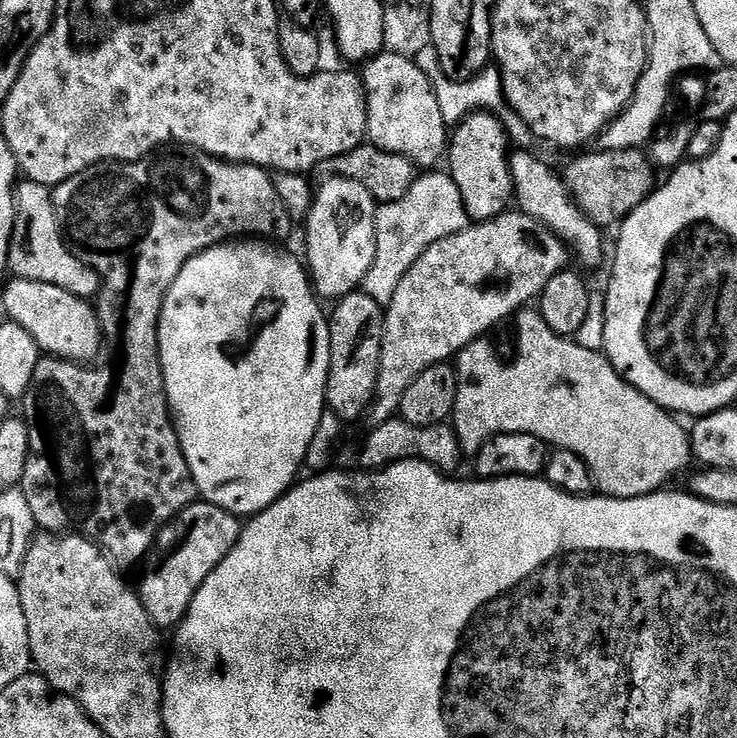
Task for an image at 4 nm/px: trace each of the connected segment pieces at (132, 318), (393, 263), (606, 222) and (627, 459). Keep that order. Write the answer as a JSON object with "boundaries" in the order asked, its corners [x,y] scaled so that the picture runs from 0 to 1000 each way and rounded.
{"boundaries":[[[[233,203],[213,205],[205,211],[195,213],[194,217],[132,222],[130,226],[118,228],[111,236],[100,236],[100,241],[95,241],[71,255],[71,282],[76,287],[83,316],[92,335],[96,336],[98,346],[107,350],[115,360],[125,363],[136,374],[136,394],[129,402],[128,416],[130,428],[136,434],[140,459],[144,462],[147,489],[137,499],[125,499],[130,496],[115,496],[113,492],[96,488],[56,485],[50,491],[43,516],[30,541],[30,549],[33,549],[30,568],[38,576],[39,593],[37,654],[31,657],[30,663],[35,672],[37,684],[41,686],[41,692],[45,696],[47,714],[65,724],[76,724],[79,707],[84,707],[84,710],[90,707],[90,699],[87,699],[87,694],[81,688],[81,678],[76,672],[76,659],[73,659],[68,629],[65,629],[65,623],[68,623],[65,621],[65,610],[60,612],[60,607],[65,607],[65,604],[95,604],[95,596],[98,596],[98,599],[103,599],[100,602],[103,610],[111,607],[111,610],[133,612],[128,618],[128,629],[119,631],[125,637],[119,637],[117,653],[119,656],[130,656],[130,661],[136,664],[133,667],[136,680],[133,680],[130,696],[125,699],[125,713],[128,715],[122,715],[122,724],[115,724],[114,730],[123,732],[147,755],[148,764],[159,772],[182,768],[205,745],[206,737],[209,743],[217,725],[217,717],[224,710],[231,709],[242,695],[250,694],[258,684],[267,682],[269,678],[266,654],[258,642],[258,631],[252,626],[250,611],[244,608],[244,595],[239,592],[239,583],[228,557],[228,530],[223,526],[223,508],[217,495],[217,421],[223,413],[223,400],[231,393],[236,377],[242,377],[247,360],[252,360],[252,355],[258,355],[258,350],[263,350],[270,341],[278,341],[281,336],[289,336],[292,331],[313,328],[322,322],[362,322],[369,328],[385,328],[380,325],[388,324],[391,313],[399,308],[399,299],[391,291],[388,279],[383,279],[383,268],[377,268],[374,245],[360,229],[343,222],[312,222],[308,217],[296,217],[292,211],[275,209],[266,210],[255,203],[239,203],[244,206],[228,205]]],[[[581,230],[566,237],[556,257],[551,257],[540,274],[516,276],[510,283],[507,360],[502,360],[497,371],[491,394],[517,415],[531,409],[535,393],[540,393],[540,382],[551,377],[551,366],[556,366],[556,360],[562,360],[562,355],[567,355],[567,350],[573,350],[573,344],[589,333],[589,328],[611,322],[611,317],[621,317],[638,302],[612,237],[607,232],[597,232]]],[[[856,201],[837,206],[807,203],[799,211],[787,211],[763,228],[763,248],[790,290],[815,310],[845,299],[883,260],[886,224],[872,205]]],[[[727,420],[707,421],[699,430],[697,438],[700,438],[701,488],[695,488],[691,493],[682,493],[678,489],[677,480],[673,478],[672,469],[665,463],[666,459],[662,458],[645,461],[645,463],[628,472],[616,484],[621,534],[616,545],[616,556],[613,557],[611,573],[619,581],[624,611],[631,619],[645,619],[655,602],[666,595],[668,591],[674,591],[676,588],[725,588],[725,593],[730,593],[734,599],[742,602],[745,608],[753,610],[761,607],[763,610],[773,610],[779,615],[784,615],[784,621],[790,621],[790,626],[795,626],[795,631],[801,637],[807,665],[815,672],[832,672],[836,678],[853,678],[855,675],[866,675],[867,672],[881,672],[885,667],[894,667],[902,659],[910,657],[906,654],[916,645],[925,644],[924,646],[927,646],[935,638],[935,636],[932,637],[934,627],[940,627],[942,623],[935,581],[932,579],[927,580],[921,575],[924,570],[913,560],[905,558],[902,553],[894,553],[887,543],[877,539],[877,534],[871,534],[864,526],[849,519],[833,501],[833,496],[818,477],[795,474],[795,469],[783,466],[780,459],[752,453],[752,447],[746,447],[746,442],[741,442],[741,436],[733,430],[731,421]]]]}

